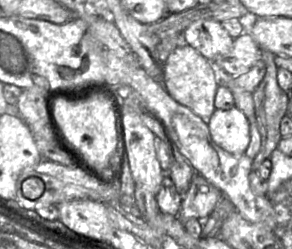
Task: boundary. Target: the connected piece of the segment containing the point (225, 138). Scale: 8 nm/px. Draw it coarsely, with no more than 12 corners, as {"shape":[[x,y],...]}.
{"shape":[[216,109],[207,121],[213,141],[243,154],[248,118],[238,109]]}

